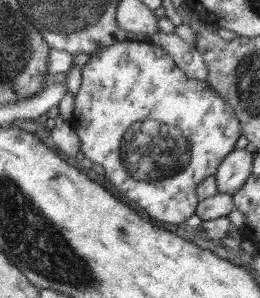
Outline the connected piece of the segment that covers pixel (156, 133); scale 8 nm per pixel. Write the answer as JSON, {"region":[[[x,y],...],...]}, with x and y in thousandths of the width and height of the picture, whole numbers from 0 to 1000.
{"region":[[[473,134],[415,148],[415,158],[388,158],[377,171],[346,178],[346,195],[308,228],[312,282],[300,295],[296,319],[285,326],[281,372],[273,396],[262,403],[292,460],[308,470],[308,507],[331,534],[350,544],[377,547],[400,574],[400,597],[412,601],[446,634],[500,668],[508,681],[523,681],[546,708],[565,721],[565,735],[600,738],[627,748],[700,748],[723,728],[750,718],[758,691],[758,661],[750,658],[750,628],[777,601],[819,591],[835,574],[838,550],[854,530],[931,466],[927,423],[900,393],[892,362],[869,346],[827,305],[804,292],[792,272],[762,272],[758,265],[723,265],[692,228],[669,218],[654,188],[608,154],[592,154],[569,141],[531,141],[512,134]]]}

